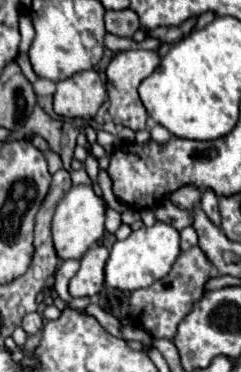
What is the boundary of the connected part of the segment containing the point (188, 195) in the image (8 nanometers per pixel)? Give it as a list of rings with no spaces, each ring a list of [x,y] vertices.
[[[188,184],[188,186],[178,188],[176,192],[172,192],[170,200],[172,200],[172,204],[176,204],[178,208],[192,210],[192,208],[200,202],[200,196],[202,196],[202,190],[200,190],[200,188],[192,188],[192,184]]]

